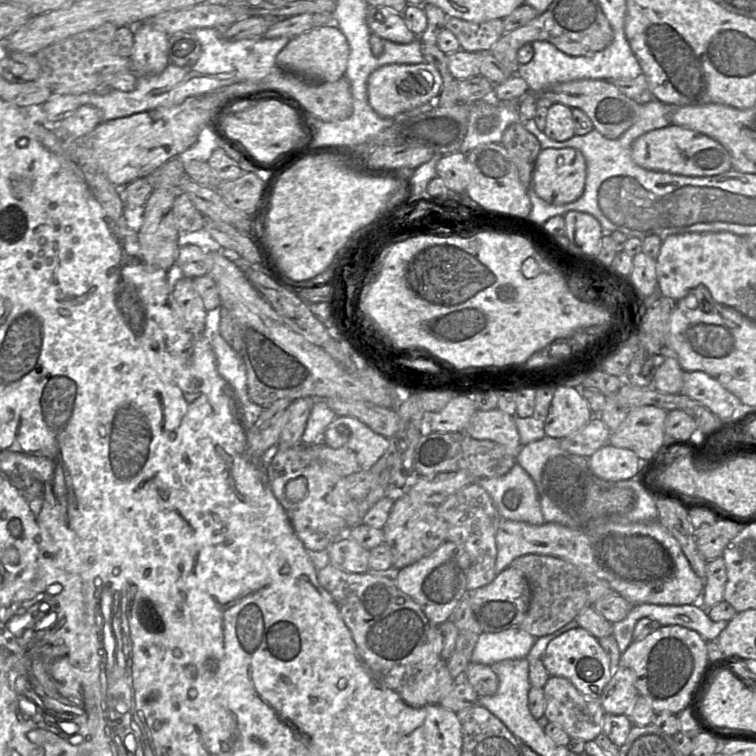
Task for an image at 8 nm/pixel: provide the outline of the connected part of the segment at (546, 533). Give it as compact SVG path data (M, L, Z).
M502 519L496 533L496 575L521 556L537 554L556 557L606 580L632 605L686 605L701 598L703 579L697 576L677 540L658 521L621 523L591 521L582 528L558 523L532 525Z

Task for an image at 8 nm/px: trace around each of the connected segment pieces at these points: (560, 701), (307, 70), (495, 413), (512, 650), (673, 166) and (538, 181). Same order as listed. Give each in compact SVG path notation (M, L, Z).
M550 676L543 689L545 695L544 716L549 722L559 725L570 738L586 742L594 740L602 733L602 723L606 713L600 700L588 699L564 677Z
M335 24L323 25L293 37L276 57L280 69L312 82L336 82L344 77L349 45L345 35Z
M498 408L488 411L477 410L464 432L477 440L491 440L499 443L513 456L517 456L522 446L515 416Z
M519 627L495 633L483 632L473 650L471 663L491 666L507 659L526 658L538 638Z
M673 124L638 137L632 145L631 156L642 168L683 176L714 176L733 168L730 154L721 143L692 129Z
M542 149L533 171L532 187L535 193L548 204L564 205L578 200L583 195L586 177L586 161L578 149Z

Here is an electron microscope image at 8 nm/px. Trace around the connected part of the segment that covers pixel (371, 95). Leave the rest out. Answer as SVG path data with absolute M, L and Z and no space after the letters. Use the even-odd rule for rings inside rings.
M426 62L420 64L389 64L375 70L368 79L368 102L384 118L393 118L421 105L434 103L443 87L437 68Z

